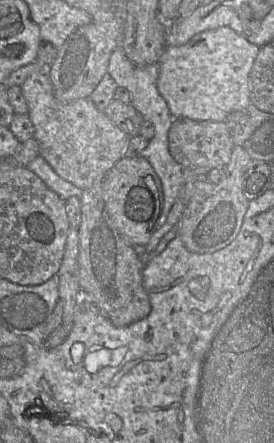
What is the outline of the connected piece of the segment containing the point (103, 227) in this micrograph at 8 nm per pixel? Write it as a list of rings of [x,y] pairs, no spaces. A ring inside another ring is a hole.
[[[97,178],[93,185],[82,191],[81,224],[79,226],[79,285],[81,291],[87,296],[97,309],[116,327],[126,327],[145,318],[150,312],[149,297],[143,287],[142,273],[146,263],[138,257],[132,244],[119,232],[117,226],[110,218],[103,200],[102,178]]]

